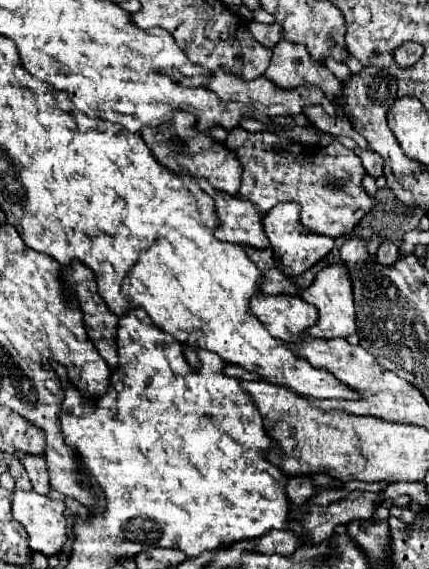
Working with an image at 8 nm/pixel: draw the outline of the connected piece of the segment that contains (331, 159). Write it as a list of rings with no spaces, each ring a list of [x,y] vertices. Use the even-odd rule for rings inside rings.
[[[238,128],[230,130],[223,144],[236,152],[244,170],[240,196],[254,202],[262,214],[278,202],[298,202],[302,210],[306,210],[304,226],[310,232],[340,238],[350,236],[364,214],[376,204],[374,196],[370,196],[360,184],[366,174],[360,158],[340,142],[332,142],[328,148],[306,148],[270,132],[248,132]]]

